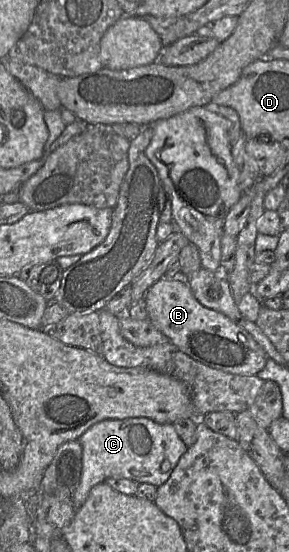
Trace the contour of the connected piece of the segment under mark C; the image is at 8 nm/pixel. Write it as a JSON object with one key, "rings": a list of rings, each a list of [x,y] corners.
{"rings":[[[146,417],[106,419],[89,427],[78,439],[82,448],[82,471],[73,494],[75,510],[85,502],[90,490],[108,478],[123,478],[135,483],[164,484],[188,446],[172,424],[160,424]]]}

